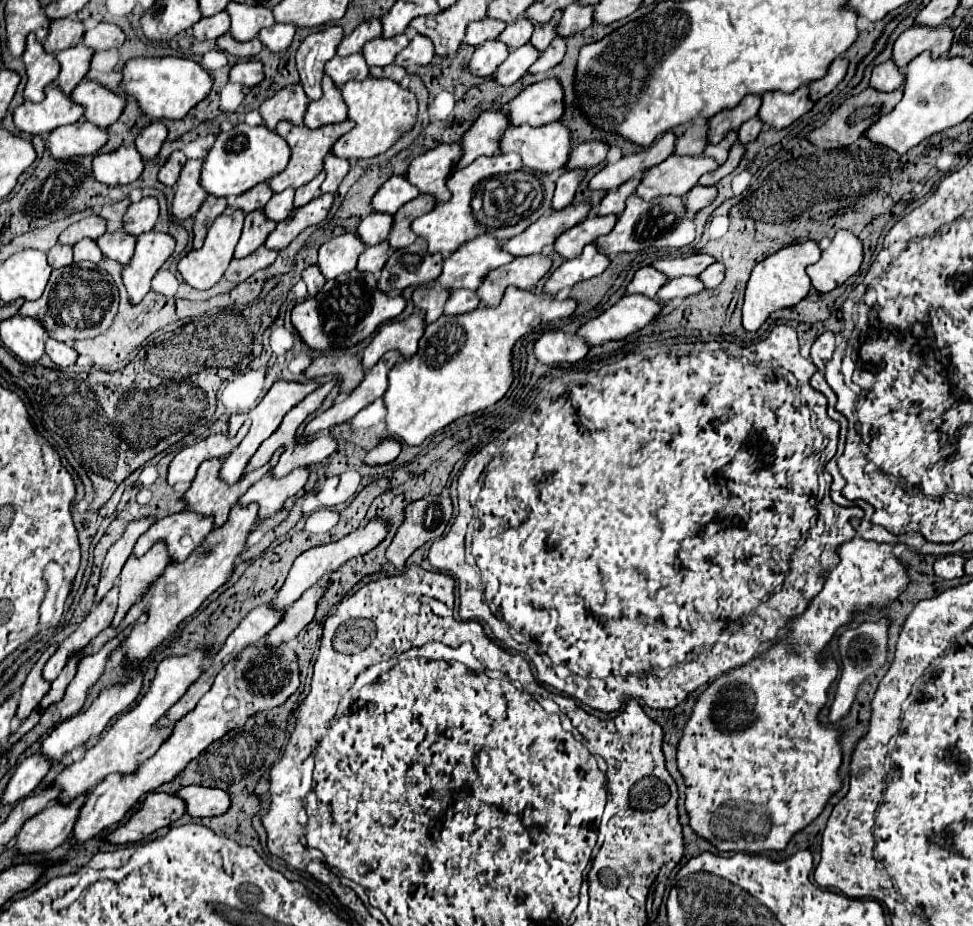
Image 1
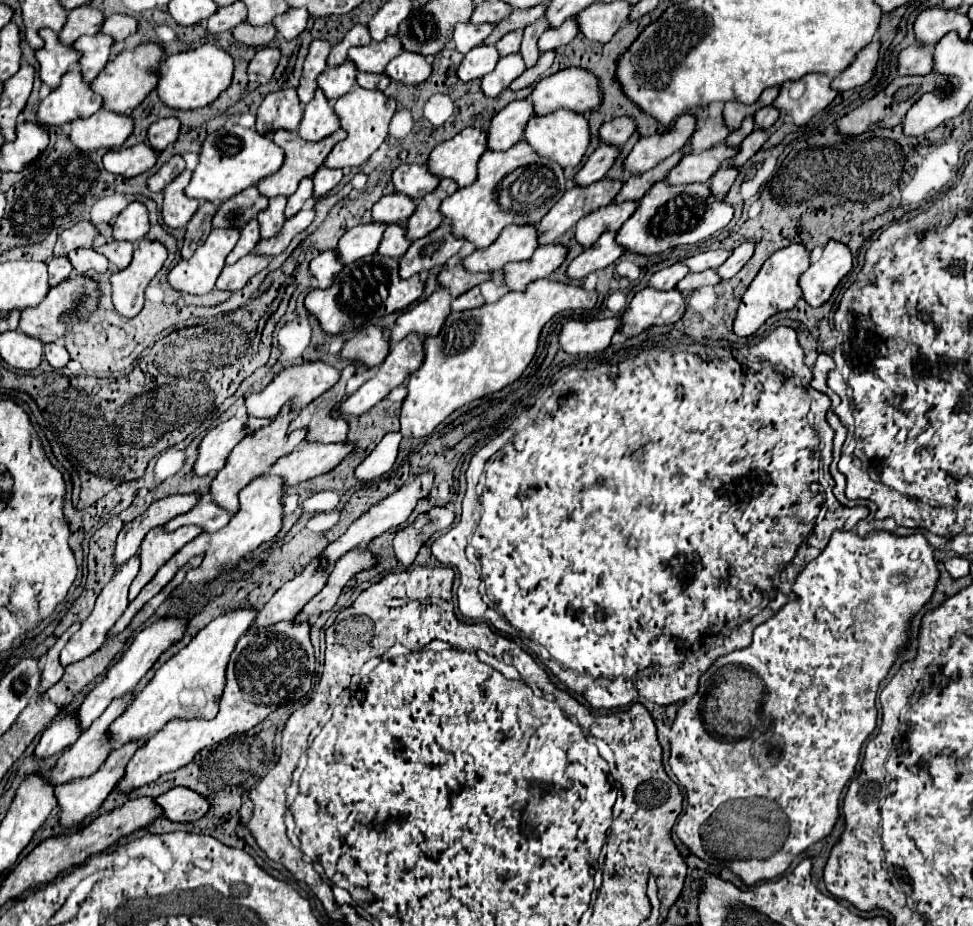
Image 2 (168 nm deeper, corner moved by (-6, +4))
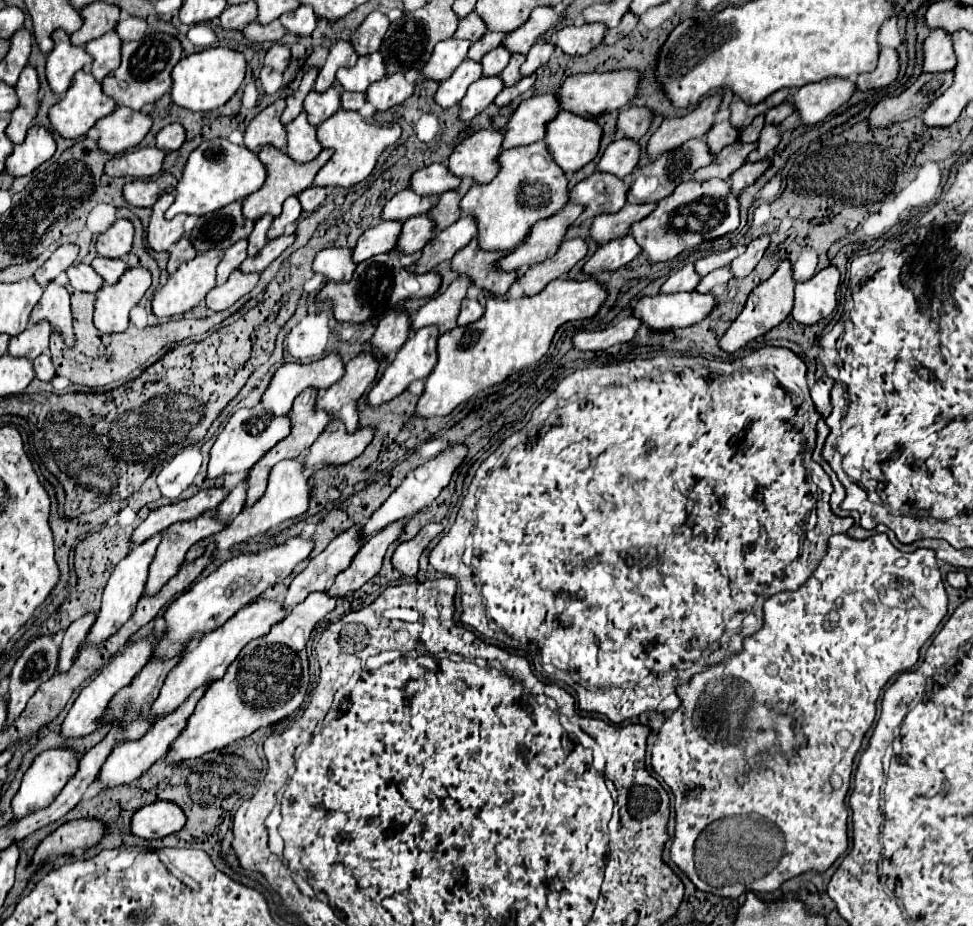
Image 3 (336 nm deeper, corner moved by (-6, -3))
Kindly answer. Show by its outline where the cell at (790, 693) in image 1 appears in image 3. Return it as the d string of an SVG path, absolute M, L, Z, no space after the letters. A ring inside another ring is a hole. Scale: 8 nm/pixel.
M885 533L869 539L833 535L833 539L829 539L829 551L813 575L799 589L791 593L781 591L767 599L763 609L763 629L745 639L745 649L739 655L697 673L691 683L681 685L681 707L665 719L653 747L653 769L675 795L671 859L687 873L697 889L731 899L737 899L747 891L775 891L783 881L809 869L825 871L847 851L847 809L843 801L850 788L853 763L861 749L863 735L875 719L877 697L889 677L917 665L921 645L933 635L947 613L947 595L933 549L903 553ZM881 571L907 577L915 587L917 607L897 609L879 603L879 591L873 583L881 577ZM867 599L877 603L875 613L871 615L861 607ZM726 675L737 675L737 678ZM727 685L731 685L731 697L727 699L730 702L725 709L727 720L733 722L729 727L735 735L729 735L729 743L725 745L713 745L699 737L693 727L693 711L699 705L697 699L701 697L701 691L719 693L719 689L727 691ZM733 685L739 685L739 697L735 697ZM736 712L744 712L744 715L739 716ZM787 716L791 719L787 720ZM745 719L748 725L744 728L742 722ZM739 775L745 777L745 785L739 783ZM693 789L699 791L693 793ZM717 819L723 819L723 827L709 827ZM771 823L783 833L783 851L777 865L765 869L767 863L771 863Z

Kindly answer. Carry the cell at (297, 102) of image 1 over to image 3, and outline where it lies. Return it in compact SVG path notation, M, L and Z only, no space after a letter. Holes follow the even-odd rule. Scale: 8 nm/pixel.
M279 99L265 107L245 129L245 147L259 153L265 145L275 145L277 149L287 147L287 127L281 123L281 113L285 111L285 101Z

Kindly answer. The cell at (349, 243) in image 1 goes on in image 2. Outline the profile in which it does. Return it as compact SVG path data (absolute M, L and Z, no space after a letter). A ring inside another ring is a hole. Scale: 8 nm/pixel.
M369 222L347 230L339 240L339 248L337 248L341 262L351 264L353 260L359 260L367 254L375 254L377 244L381 244L381 236L385 228L387 224L383 222Z

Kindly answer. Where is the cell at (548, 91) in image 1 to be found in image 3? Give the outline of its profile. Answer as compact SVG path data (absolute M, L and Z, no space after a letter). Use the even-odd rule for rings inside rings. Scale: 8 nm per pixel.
M635 71L571 75L569 79L565 79L563 87L557 93L559 109L573 111L575 115L589 117L589 119L595 119L595 117L599 117L601 113L607 113L607 111L617 111L617 109L629 105L635 99L637 79L639 79L639 73L635 73Z

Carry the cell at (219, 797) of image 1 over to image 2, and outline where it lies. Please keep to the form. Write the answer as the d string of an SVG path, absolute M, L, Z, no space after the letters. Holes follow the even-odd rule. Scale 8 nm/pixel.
M183 786L171 788L163 796L157 796L155 802L161 806L163 816L171 822L193 822L203 818L209 810L209 802L205 800L205 796Z

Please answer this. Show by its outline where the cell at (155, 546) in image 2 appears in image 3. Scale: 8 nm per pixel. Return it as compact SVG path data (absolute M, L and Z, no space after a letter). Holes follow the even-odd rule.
M207 511L193 521L169 525L161 533L163 539L149 567L149 577L147 577L143 595L155 595L167 583L167 579L171 579L179 571L187 549L195 545L197 541L219 533L221 529L223 529L221 523L213 519L213 511Z

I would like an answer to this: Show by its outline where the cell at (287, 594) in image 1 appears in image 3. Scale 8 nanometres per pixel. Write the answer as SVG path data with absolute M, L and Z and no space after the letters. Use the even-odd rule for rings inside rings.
M453 445L453 447L445 449L441 455L437 455L435 459L431 459L431 461L427 461L425 465L417 467L415 471L411 471L411 473L403 479L403 483L389 495L389 499L387 499L387 501L371 515L371 519L361 527L361 539L367 539L367 537L379 533L381 529L385 529L387 525L391 525L391 523L395 523L395 521L411 519L415 513L419 513L419 511L423 511L425 507L429 507L429 505L435 501L435 497L441 493L441 489L447 487L447 483L451 481L451 475L453 475L453 471L461 465L465 453L467 453L465 445Z

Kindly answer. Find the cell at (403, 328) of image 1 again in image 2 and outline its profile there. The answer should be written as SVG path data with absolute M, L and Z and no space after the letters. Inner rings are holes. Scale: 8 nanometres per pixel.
M437 288L429 298L421 300L407 312L403 312L391 328L391 344L403 340L409 332L417 332L421 338L437 336L451 312L449 288Z

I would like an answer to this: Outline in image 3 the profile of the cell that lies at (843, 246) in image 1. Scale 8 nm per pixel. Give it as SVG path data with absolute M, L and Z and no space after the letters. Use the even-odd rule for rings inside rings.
M835 265L821 269L809 281L795 285L795 307L791 315L803 325L813 325L819 319L827 317L837 305L841 273Z

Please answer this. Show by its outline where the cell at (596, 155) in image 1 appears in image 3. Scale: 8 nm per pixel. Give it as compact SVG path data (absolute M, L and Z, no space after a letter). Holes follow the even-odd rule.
M627 107L621 109L617 119L617 133L623 137L639 141L651 125L651 111L647 107Z

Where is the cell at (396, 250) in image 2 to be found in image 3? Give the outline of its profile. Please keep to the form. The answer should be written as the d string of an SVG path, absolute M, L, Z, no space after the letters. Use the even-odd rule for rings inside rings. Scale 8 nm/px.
M417 215L417 217L411 217L403 223L403 229L397 237L397 245L395 249L405 253L405 255L413 255L417 251L423 249L423 245L433 239L433 227L431 227L431 221L427 219L427 215Z

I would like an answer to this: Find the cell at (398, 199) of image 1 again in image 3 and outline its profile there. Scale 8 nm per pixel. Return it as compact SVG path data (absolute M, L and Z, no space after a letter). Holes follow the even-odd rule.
M435 163L435 165L419 169L411 175L411 189L417 195L425 195L435 201L441 193L457 187L459 181L461 179L457 179L455 175L449 175L449 171L443 163Z

